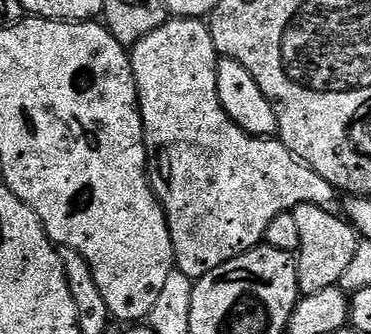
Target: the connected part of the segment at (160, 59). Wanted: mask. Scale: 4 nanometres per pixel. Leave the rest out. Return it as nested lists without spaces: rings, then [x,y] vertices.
[[[172,17],[164,22],[161,28],[157,28],[157,32],[149,32],[149,36],[145,36],[145,40],[130,47],[129,57],[131,71],[135,77],[135,87],[139,93],[139,111],[143,117],[143,139],[147,145],[151,189],[155,191],[156,198],[163,205],[163,211],[167,214],[169,232],[175,249],[175,264],[177,269],[185,272],[185,276],[189,276],[192,280],[201,279],[209,272],[213,272],[213,268],[221,268],[221,264],[229,264],[229,260],[249,252],[266,239],[269,224],[273,224],[276,216],[292,213],[298,206],[316,206],[330,214],[342,215],[344,213],[344,199],[341,197],[340,191],[336,190],[333,184],[329,184],[329,180],[317,176],[317,172],[313,172],[313,168],[309,168],[299,158],[295,158],[293,152],[289,152],[289,148],[285,148],[285,144],[280,142],[278,137],[258,138],[255,134],[245,132],[225,112],[217,92],[217,68],[221,55],[215,50],[211,28],[206,21],[197,18]]]

